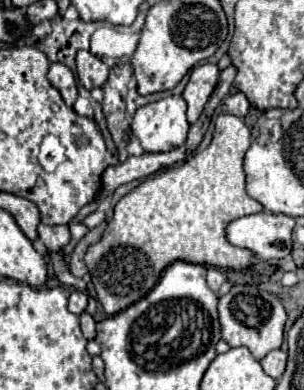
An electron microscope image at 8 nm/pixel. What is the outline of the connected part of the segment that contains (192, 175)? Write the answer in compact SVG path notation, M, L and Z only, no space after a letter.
M222 113L216 118L214 139L204 151L144 179L132 193L118 201L114 217L104 231L106 239L92 245L84 257L96 297L106 315L116 315L140 301L174 261L182 259L236 271L252 265L252 251L232 247L226 239L226 227L232 219L264 209L256 199L250 199L244 189L246 175L242 161L250 141L252 135L244 121L236 115Z

